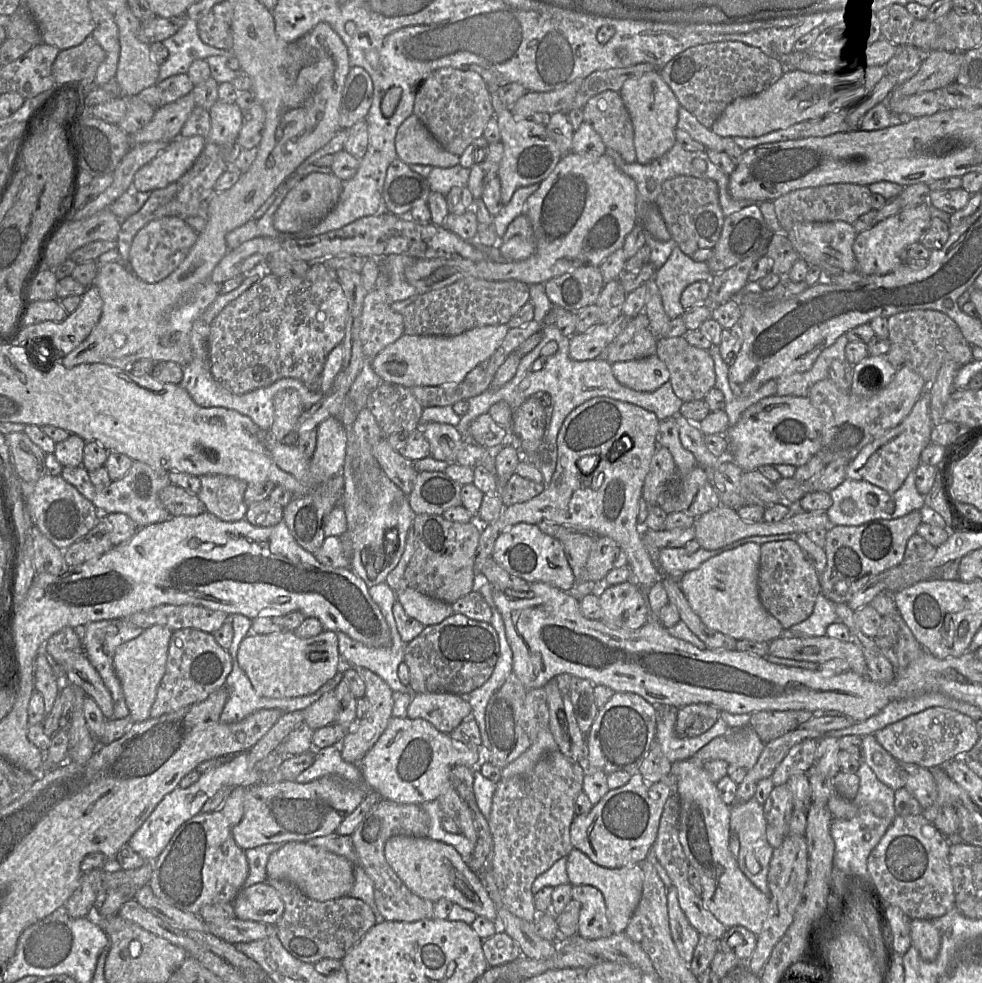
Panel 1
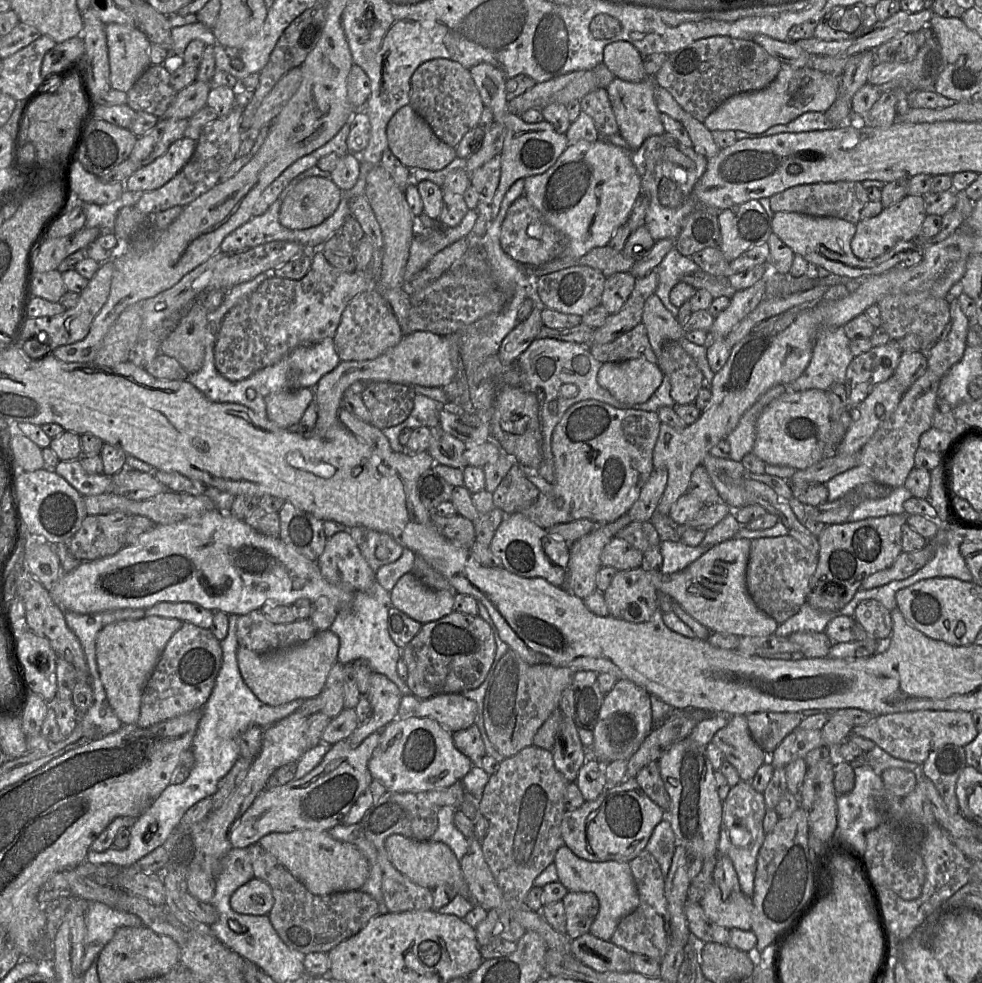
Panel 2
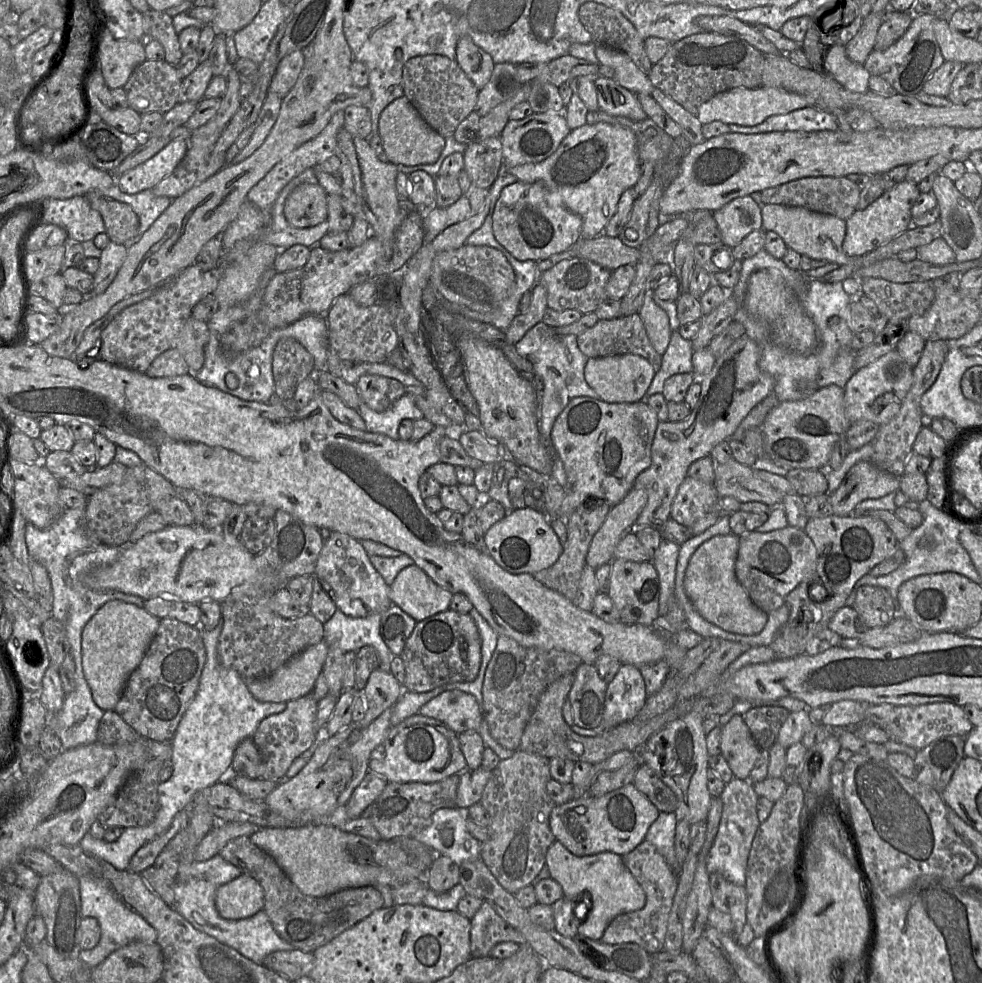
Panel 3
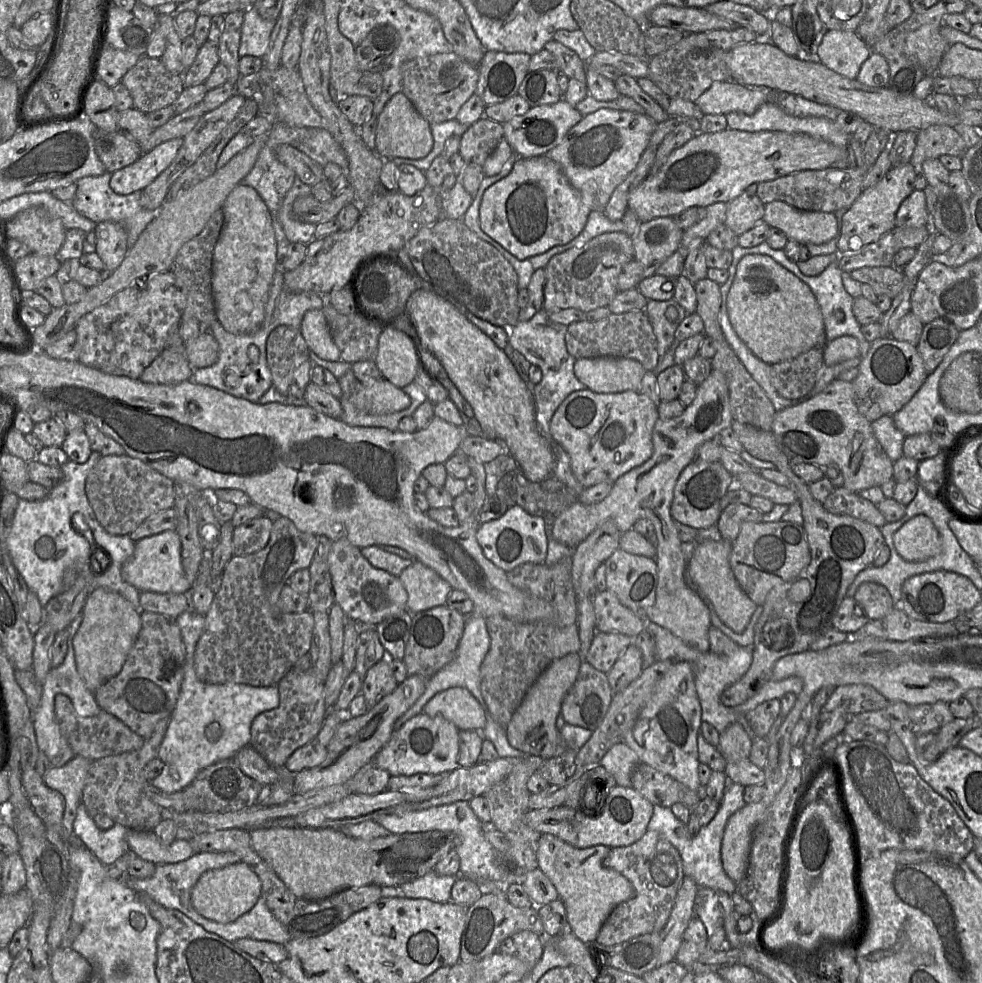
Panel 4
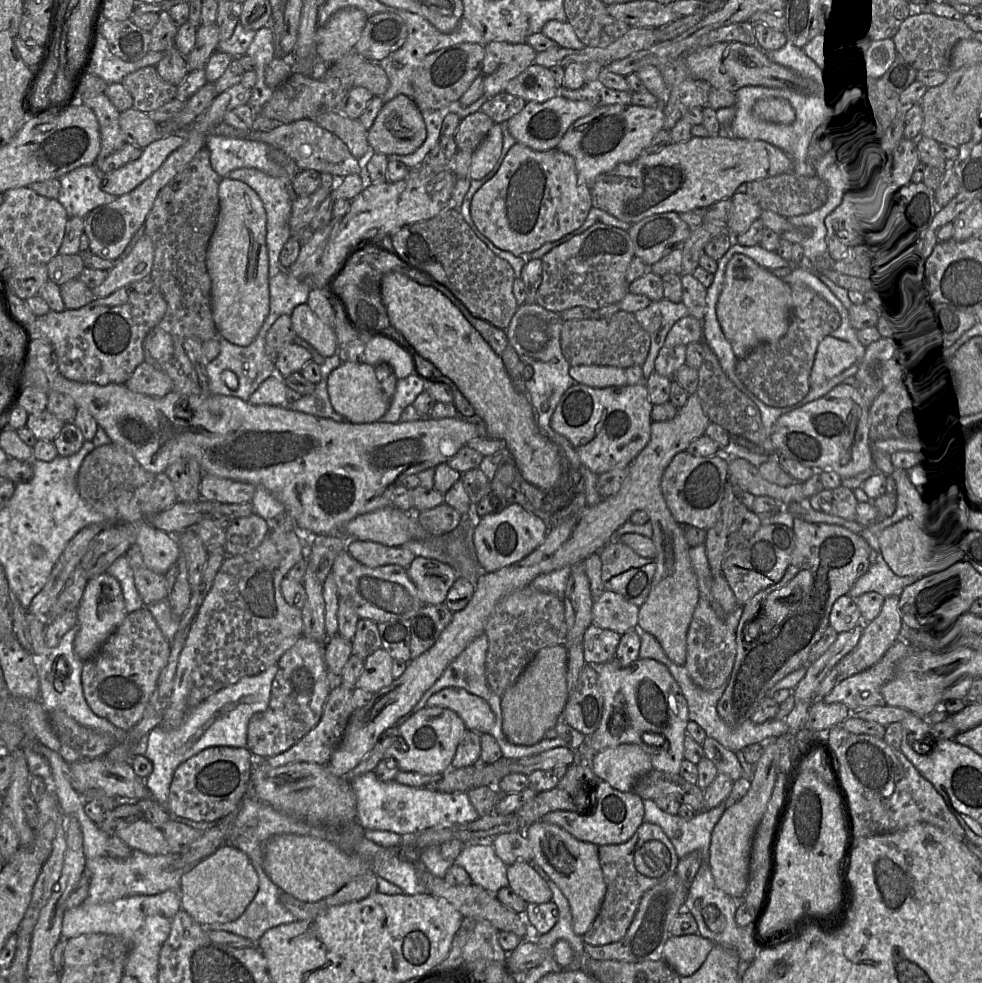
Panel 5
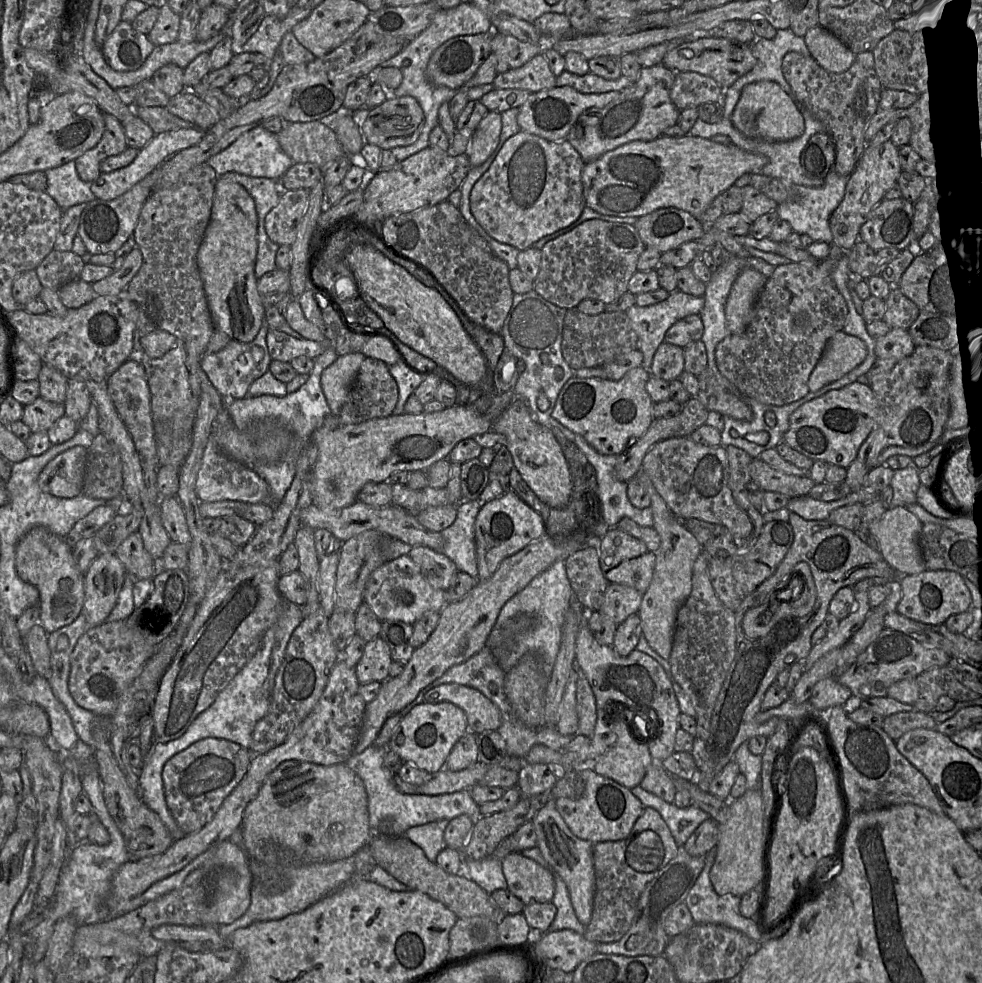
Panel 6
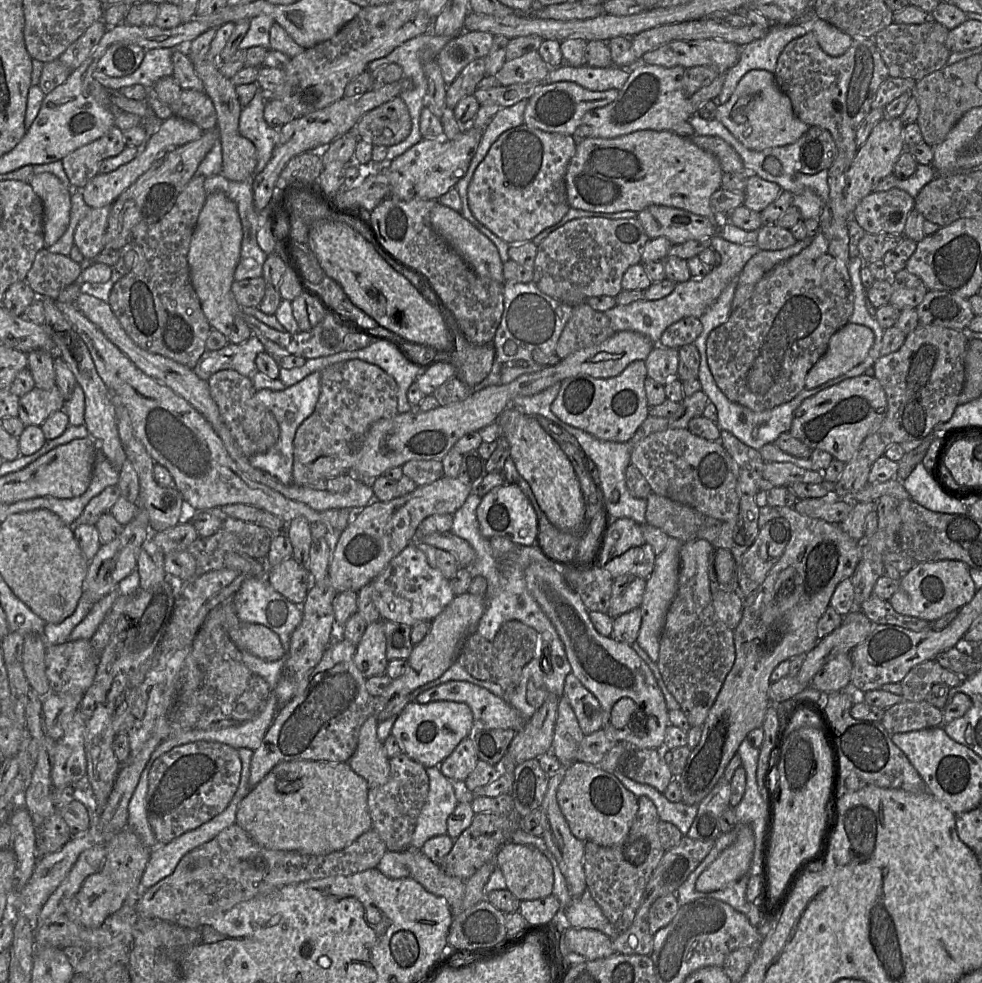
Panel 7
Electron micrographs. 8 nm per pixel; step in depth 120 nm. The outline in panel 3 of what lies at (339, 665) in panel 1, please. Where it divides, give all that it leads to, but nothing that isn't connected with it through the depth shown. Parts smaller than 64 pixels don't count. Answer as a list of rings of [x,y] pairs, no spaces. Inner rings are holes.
[[[322,640],[292,657],[279,669],[267,677],[244,678],[252,696],[260,702],[280,703],[295,700],[312,692],[317,677],[323,670],[329,646]]]

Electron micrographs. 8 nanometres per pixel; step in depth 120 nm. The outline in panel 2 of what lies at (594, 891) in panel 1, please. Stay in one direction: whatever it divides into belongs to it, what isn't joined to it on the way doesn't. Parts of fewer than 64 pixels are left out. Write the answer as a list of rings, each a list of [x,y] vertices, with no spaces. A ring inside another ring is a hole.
[[[568,892],[562,900],[566,916],[565,934],[575,939],[589,933],[599,911],[599,900],[591,892]]]

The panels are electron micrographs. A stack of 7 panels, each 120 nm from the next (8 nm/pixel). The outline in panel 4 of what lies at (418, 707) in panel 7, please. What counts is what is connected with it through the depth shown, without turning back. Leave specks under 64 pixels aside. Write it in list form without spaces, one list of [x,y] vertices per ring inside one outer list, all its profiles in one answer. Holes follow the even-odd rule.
[[[421,713],[392,733],[389,741],[374,758],[373,764],[391,776],[451,772],[459,767],[459,733],[460,730],[444,717],[430,717]]]

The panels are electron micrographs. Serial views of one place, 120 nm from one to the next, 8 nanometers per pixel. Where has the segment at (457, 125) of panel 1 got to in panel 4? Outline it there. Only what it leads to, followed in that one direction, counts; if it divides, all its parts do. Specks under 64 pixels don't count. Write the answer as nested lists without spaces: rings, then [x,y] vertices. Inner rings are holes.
[[[455,52],[433,54],[402,64],[403,90],[418,113],[429,124],[455,119],[461,106],[476,92],[479,69]]]

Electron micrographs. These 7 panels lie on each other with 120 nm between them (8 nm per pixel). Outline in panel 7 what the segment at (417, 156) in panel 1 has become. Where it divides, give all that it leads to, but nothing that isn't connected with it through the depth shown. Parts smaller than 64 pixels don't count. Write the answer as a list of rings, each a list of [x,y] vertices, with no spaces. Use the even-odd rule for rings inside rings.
[[[395,97],[366,112],[358,120],[355,132],[373,145],[389,147],[405,140],[411,127],[407,105],[400,97]]]

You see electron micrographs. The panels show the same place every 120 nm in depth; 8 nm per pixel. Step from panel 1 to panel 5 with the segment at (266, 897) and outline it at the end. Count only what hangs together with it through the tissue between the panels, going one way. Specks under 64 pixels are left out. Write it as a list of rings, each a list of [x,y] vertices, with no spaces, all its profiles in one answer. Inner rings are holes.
[[[223,844],[182,876],[182,909],[202,926],[232,922],[245,912],[258,889],[259,878],[249,857],[233,845]]]

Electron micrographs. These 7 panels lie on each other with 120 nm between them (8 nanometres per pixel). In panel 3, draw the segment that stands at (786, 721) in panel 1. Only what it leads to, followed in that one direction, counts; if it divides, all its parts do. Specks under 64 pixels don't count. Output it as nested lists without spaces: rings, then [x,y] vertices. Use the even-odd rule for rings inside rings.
[[[763,705],[752,707],[742,716],[758,747],[769,751],[789,714],[782,706]]]

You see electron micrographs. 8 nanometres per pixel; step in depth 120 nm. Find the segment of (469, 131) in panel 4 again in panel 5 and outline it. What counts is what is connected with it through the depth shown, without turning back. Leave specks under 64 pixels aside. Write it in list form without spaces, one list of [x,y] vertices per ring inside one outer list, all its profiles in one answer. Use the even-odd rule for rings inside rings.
[[[477,111],[461,119],[455,133],[458,149],[473,152],[487,136],[494,121],[483,111]]]

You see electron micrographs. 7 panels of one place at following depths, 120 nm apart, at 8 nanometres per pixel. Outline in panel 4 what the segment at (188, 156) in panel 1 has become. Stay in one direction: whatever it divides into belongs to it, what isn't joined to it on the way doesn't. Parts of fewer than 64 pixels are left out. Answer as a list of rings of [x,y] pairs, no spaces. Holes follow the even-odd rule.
[[[183,138],[168,140],[127,167],[111,175],[110,187],[120,195],[141,192],[150,185],[174,160]]]

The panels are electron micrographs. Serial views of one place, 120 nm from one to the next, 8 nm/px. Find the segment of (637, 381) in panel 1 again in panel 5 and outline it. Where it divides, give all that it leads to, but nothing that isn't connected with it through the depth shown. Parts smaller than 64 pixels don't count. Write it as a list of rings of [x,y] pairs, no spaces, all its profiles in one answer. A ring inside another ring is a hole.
[[[579,365],[569,368],[569,375],[576,383],[592,388],[627,385],[625,369],[615,366]]]

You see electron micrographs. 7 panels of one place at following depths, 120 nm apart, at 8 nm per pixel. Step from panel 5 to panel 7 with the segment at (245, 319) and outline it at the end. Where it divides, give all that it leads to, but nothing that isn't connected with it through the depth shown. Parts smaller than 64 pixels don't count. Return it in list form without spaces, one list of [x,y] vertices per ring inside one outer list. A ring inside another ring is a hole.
[[[222,191],[207,194],[187,254],[190,281],[210,327],[223,333],[233,344],[245,342],[252,335],[240,315],[241,306],[231,291],[240,259],[241,241],[242,226],[235,202]]]

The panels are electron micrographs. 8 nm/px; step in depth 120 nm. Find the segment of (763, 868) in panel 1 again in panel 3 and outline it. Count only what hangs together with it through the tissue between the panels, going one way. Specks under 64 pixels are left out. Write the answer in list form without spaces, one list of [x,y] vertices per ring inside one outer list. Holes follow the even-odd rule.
[[[734,777],[725,784],[720,798],[722,814],[716,838],[707,857],[707,871],[709,874],[719,873],[734,885],[745,888],[748,857],[760,825],[757,814],[759,796],[749,780]]]

